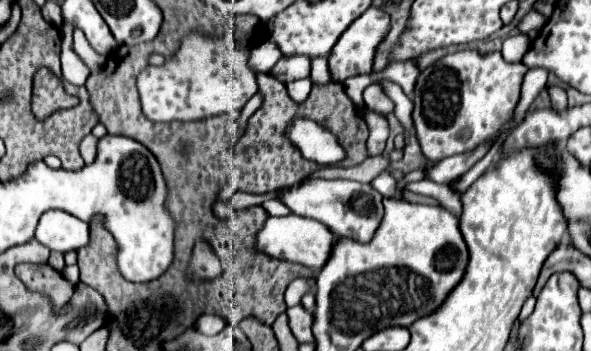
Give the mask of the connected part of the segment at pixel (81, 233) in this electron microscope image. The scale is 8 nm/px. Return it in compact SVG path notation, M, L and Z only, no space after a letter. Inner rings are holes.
M48 210L38 222L35 238L50 250L72 252L90 242L90 226L62 210Z

